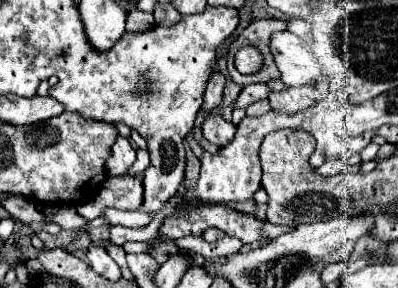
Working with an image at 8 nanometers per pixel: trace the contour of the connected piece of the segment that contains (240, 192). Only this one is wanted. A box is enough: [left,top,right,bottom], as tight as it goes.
[111,111,293,245]

